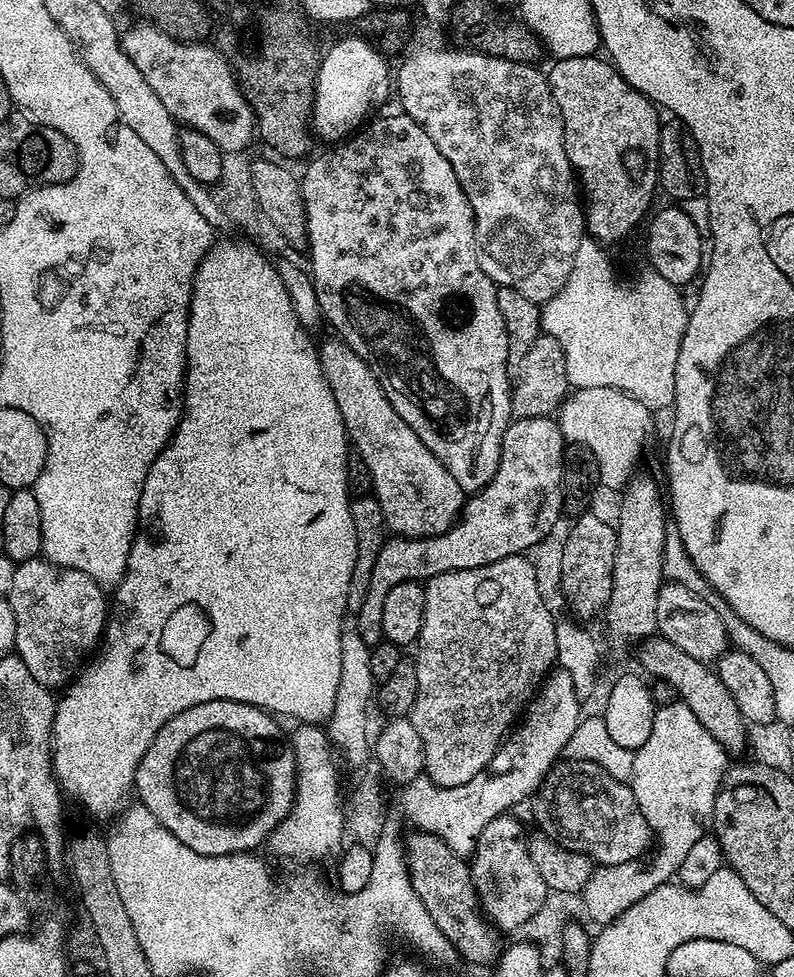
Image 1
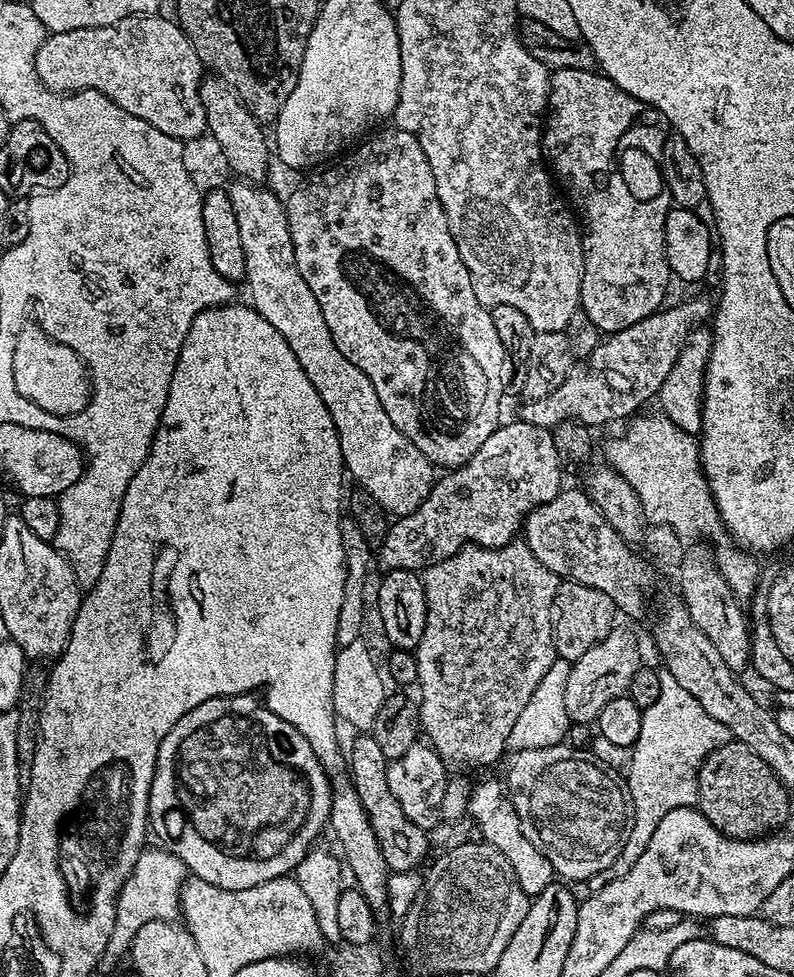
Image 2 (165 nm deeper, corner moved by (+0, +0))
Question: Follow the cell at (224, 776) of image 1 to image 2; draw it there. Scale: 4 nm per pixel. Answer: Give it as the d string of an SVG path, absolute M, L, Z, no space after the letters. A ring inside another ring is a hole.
M255 695L219 696L202 702L202 706L194 706L190 714L186 714L162 738L162 746L158 750L154 778L150 786L150 802L148 803L148 822L154 836L167 851L173 852L185 866L185 869L195 879L210 882L210 886L218 886L222 890L250 890L250 886L258 886L262 882L270 882L279 876L295 873L296 868L312 851L320 831L329 827L330 798L332 786L328 783L328 776L324 767L314 758L314 750L310 750L310 742L290 726L290 722L282 722L278 714L268 709L267 704L261 702Z

